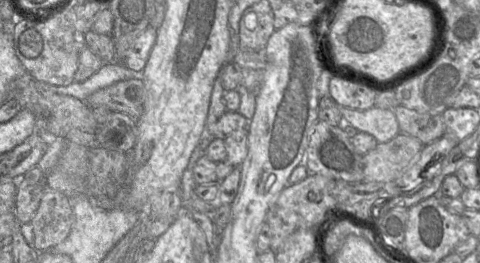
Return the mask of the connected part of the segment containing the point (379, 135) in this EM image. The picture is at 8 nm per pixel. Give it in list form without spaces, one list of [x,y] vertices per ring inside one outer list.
[[[376,106],[363,111],[340,107],[340,113],[351,126],[372,135],[378,143],[386,143],[400,133],[393,110]]]

